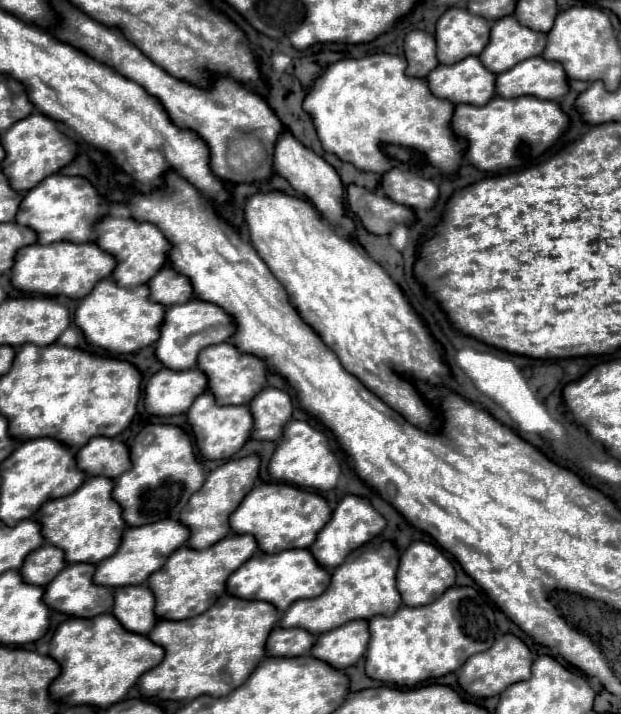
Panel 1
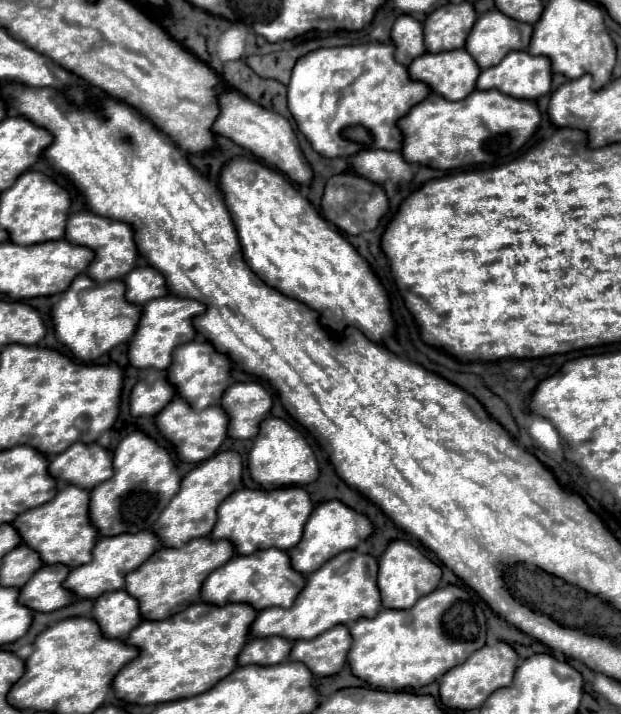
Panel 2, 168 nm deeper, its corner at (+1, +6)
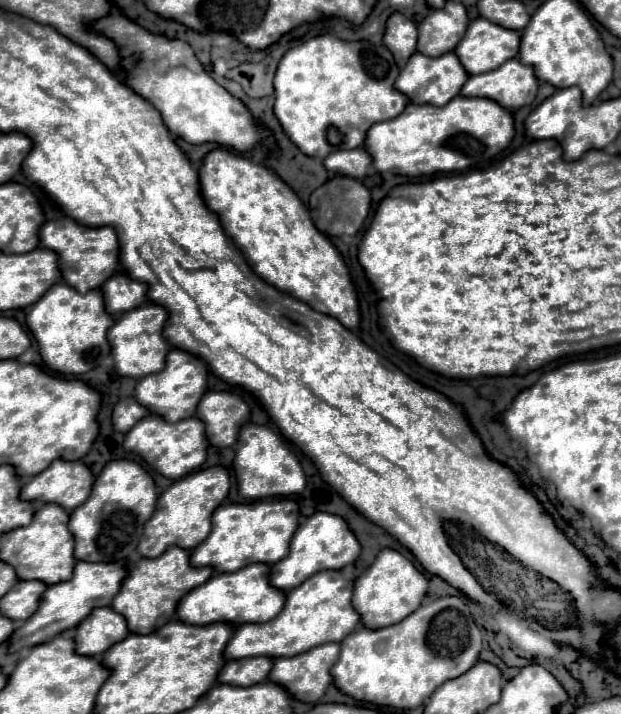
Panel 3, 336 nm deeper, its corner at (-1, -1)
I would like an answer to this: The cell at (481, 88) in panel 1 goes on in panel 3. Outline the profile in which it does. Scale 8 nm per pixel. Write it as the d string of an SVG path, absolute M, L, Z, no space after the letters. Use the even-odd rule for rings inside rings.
M415 53L411 55L409 63L405 65L405 69L399 73L395 87L399 91L403 91L411 103L429 103L429 105L447 105L451 99L455 99L463 85L467 83L469 75L465 71L465 67L459 63L459 57L455 53L447 53L441 57L427 57L423 53Z

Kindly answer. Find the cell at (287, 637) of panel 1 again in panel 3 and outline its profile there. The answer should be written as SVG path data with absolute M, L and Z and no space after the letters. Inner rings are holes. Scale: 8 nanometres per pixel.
M259 655L259 657L247 657L247 659L231 659L225 663L223 671L219 673L221 683L231 683L239 687L255 685L267 681L271 673L271 657Z

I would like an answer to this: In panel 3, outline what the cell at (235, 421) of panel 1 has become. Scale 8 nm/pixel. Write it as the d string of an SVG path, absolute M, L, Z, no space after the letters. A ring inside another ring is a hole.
M147 415L141 419L125 437L125 449L141 455L147 465L169 479L181 479L191 471L199 469L207 459L207 437L205 427L199 417L189 417L177 423L169 423L159 415Z

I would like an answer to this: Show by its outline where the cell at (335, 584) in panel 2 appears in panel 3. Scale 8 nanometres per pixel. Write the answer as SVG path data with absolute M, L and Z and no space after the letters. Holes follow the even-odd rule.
M319 571L303 585L291 589L287 593L287 601L283 611L267 621L267 623L243 623L235 629L229 649L225 649L225 657L243 659L255 655L267 657L291 657L299 655L299 651L309 651L311 647L341 641L345 635L355 631L361 625L361 615L355 611L353 599L355 583L351 579L341 577L341 571Z

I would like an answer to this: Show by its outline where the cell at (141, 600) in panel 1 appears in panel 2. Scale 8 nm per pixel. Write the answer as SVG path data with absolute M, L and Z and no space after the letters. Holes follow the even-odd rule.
M125 590L105 592L99 596L91 616L101 624L101 632L113 636L113 640L123 640L141 622L139 604Z

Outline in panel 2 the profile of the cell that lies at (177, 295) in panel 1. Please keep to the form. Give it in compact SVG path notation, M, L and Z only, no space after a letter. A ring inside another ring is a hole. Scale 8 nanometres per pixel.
M143 262L137 264L133 272L129 272L123 278L123 284L125 284L125 298L137 306L167 294L165 278L161 276L161 272Z

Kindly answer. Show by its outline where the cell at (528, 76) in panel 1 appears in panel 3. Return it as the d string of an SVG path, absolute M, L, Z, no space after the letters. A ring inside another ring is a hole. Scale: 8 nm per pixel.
M509 59L501 67L489 73L471 75L463 85L465 97L489 97L505 109L519 109L531 105L537 97L539 79L533 67L527 67L519 59Z

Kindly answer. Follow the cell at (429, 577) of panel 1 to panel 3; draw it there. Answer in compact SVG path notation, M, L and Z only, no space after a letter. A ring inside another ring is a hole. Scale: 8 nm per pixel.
M383 549L375 563L355 581L355 609L365 627L387 627L411 615L427 595L427 577L399 551Z

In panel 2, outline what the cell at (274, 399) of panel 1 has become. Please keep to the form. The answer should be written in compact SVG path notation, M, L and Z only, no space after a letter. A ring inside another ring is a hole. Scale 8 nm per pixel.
M237 382L219 404L227 418L227 436L231 438L253 438L257 434L257 424L271 410L271 394L257 382Z

